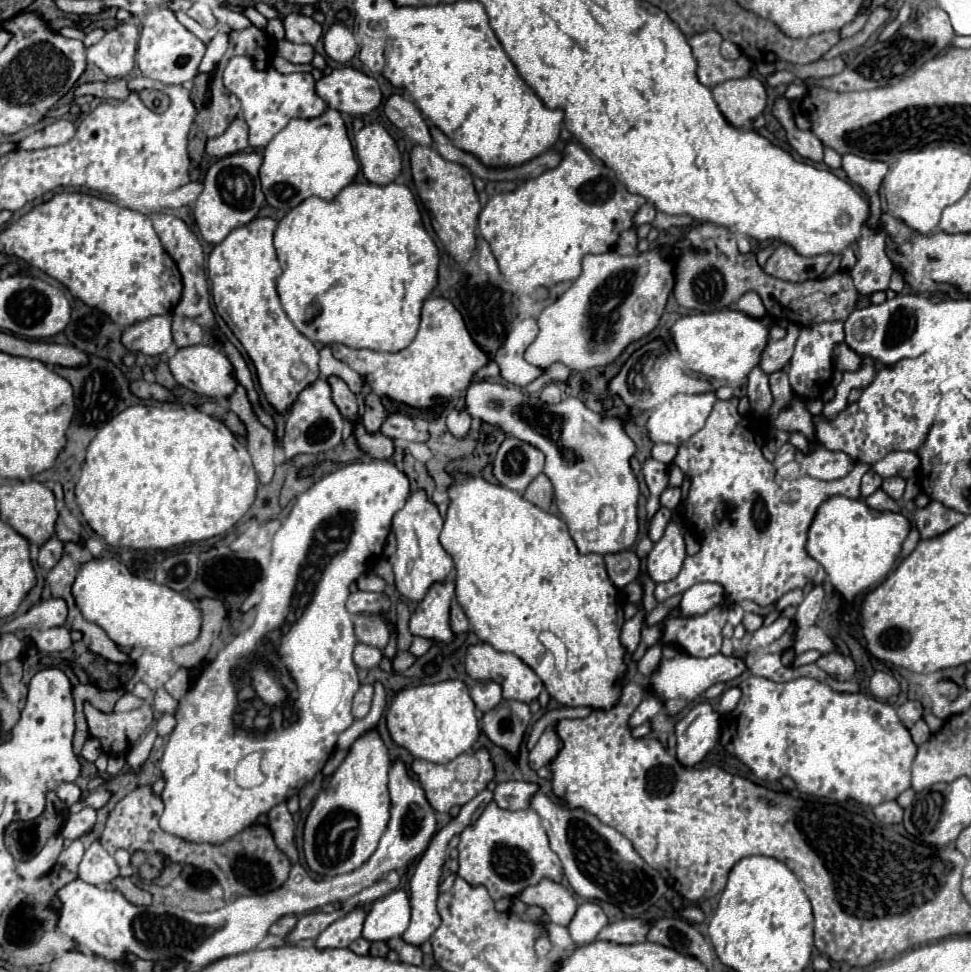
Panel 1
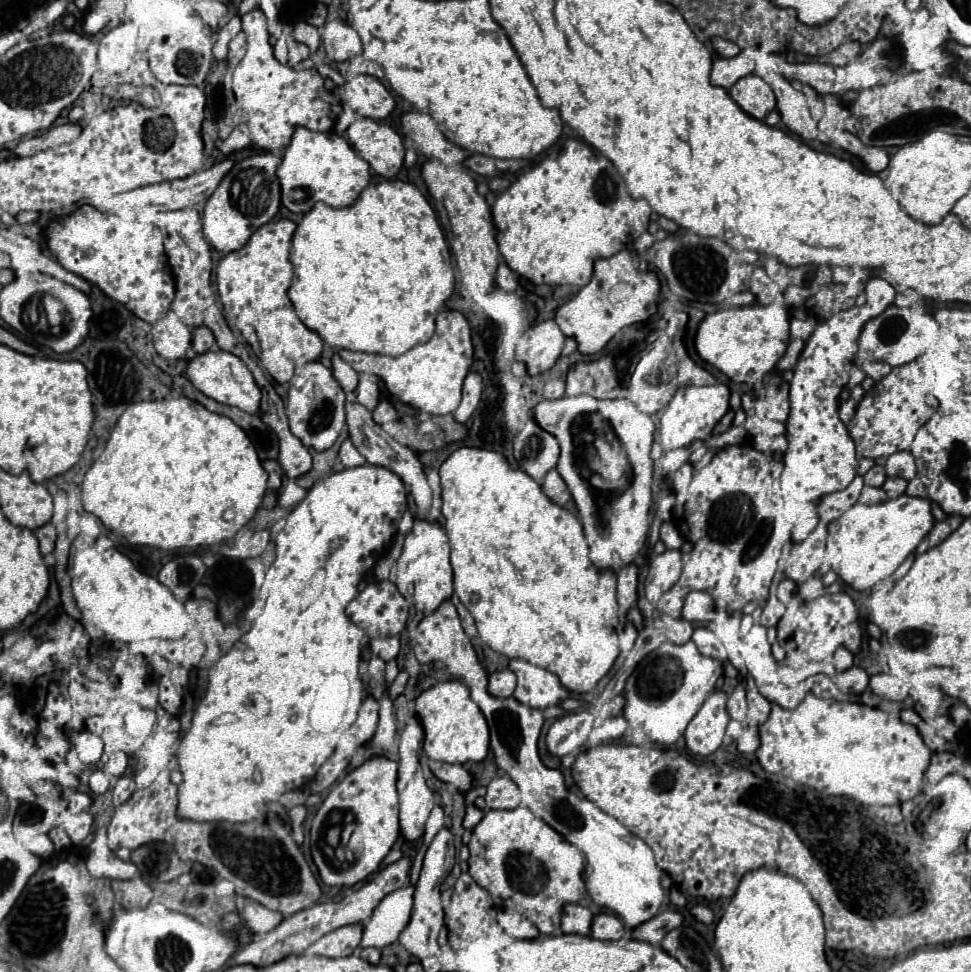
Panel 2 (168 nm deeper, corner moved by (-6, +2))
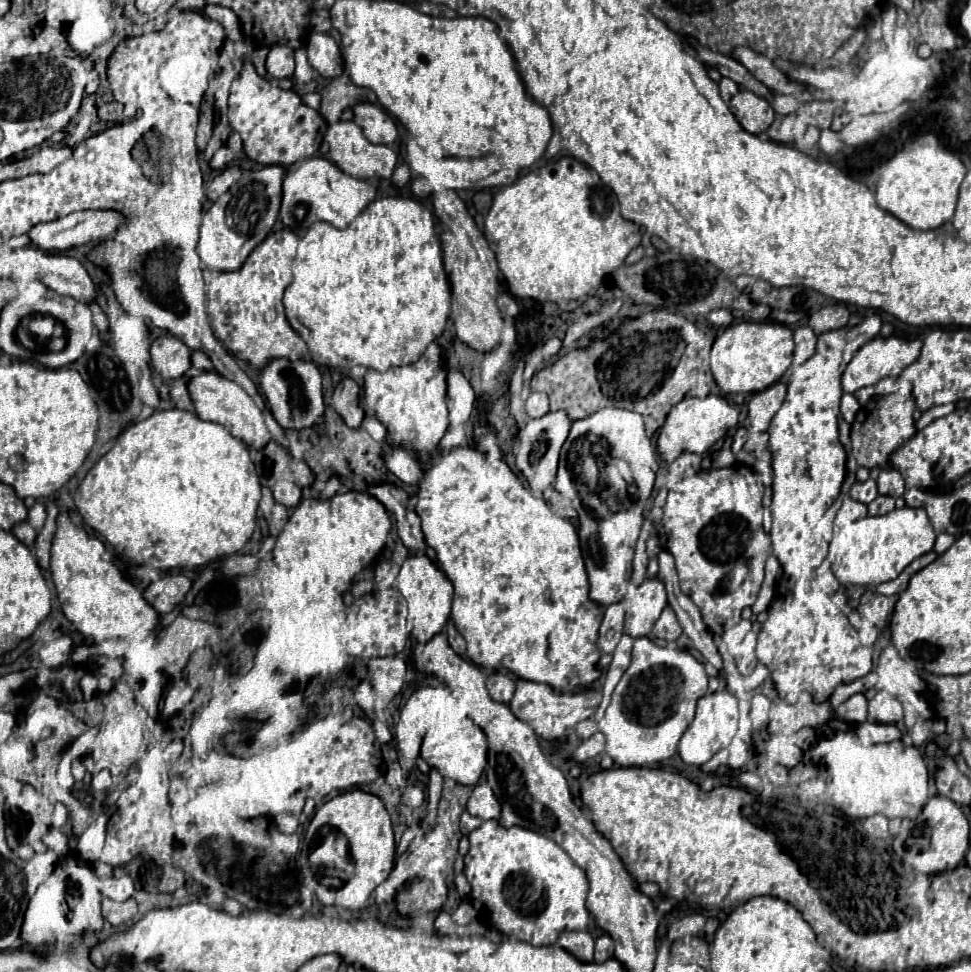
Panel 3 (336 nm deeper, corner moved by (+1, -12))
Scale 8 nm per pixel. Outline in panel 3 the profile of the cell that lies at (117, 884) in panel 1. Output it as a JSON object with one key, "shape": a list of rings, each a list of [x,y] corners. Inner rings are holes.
{"shape":[[[103,898],[103,916],[111,922],[111,926],[121,926],[135,918],[137,914],[137,902],[135,900],[125,900],[125,902],[115,902],[109,898]]]}

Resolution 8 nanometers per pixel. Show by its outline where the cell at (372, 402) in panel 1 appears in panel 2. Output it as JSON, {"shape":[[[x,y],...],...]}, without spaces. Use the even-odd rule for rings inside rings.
{"shape":[[[360,374],[360,384],[356,390],[358,390],[358,394],[354,392],[354,400],[358,400],[362,406],[366,406],[372,412],[380,402],[378,378],[372,374]]]}

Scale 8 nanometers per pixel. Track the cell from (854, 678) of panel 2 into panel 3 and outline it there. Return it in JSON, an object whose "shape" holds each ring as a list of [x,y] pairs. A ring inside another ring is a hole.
{"shape":[[[863,694],[851,696],[841,706],[837,706],[835,714],[841,720],[847,720],[847,722],[857,722],[857,724],[865,722],[867,720],[867,700],[865,700],[865,696]]]}

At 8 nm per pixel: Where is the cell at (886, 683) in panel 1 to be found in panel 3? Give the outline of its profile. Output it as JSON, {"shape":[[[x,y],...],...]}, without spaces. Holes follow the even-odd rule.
{"shape":[[[877,692],[869,700],[869,720],[875,720],[879,724],[897,724],[903,720],[903,706],[893,696]]]}

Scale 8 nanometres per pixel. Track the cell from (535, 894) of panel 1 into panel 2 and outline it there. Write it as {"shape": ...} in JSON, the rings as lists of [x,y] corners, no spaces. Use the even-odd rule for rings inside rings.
{"shape":[[[564,904],[562,908],[562,930],[566,934],[590,934],[592,912],[582,904]]]}

